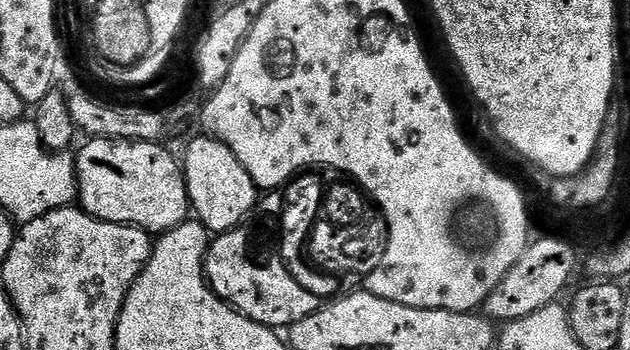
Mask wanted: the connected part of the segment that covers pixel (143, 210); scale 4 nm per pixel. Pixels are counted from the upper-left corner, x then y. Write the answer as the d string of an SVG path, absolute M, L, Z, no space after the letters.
M97 139L87 140L88 144L79 152L75 152L76 186L78 188L79 206L96 219L107 223L117 223L127 227L137 227L147 231L153 237L159 237L165 231L189 222L190 204L188 201L188 186L184 180L184 168L181 160L176 159L160 147L159 142L137 143L131 139Z

